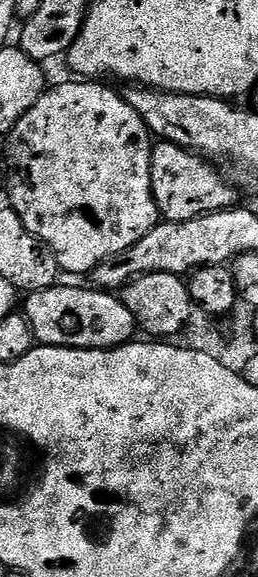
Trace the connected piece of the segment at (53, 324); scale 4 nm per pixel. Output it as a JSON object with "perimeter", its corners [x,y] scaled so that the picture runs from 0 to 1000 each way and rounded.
{"perimeter":[[[364,496],[337,499],[178,499],[101,515],[97,546],[136,574],[140,591],[190,603],[461,603],[527,588],[516,544],[457,511]]]}

